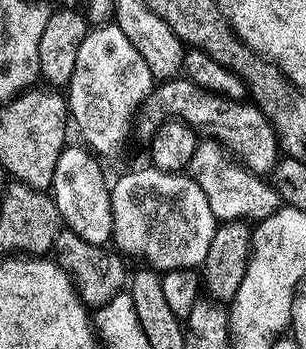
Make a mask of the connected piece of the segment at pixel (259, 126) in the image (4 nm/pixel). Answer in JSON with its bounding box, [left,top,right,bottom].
[136,77,280,176]

